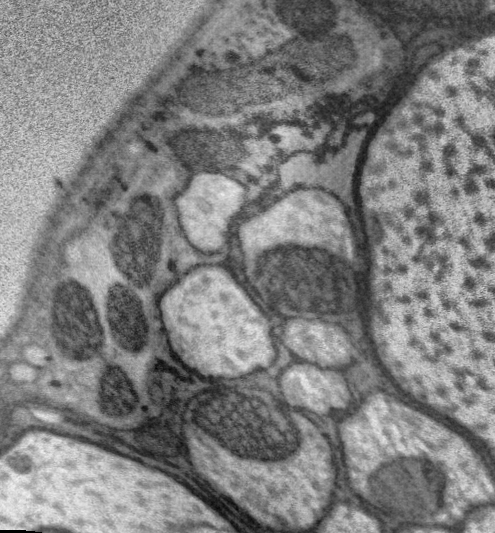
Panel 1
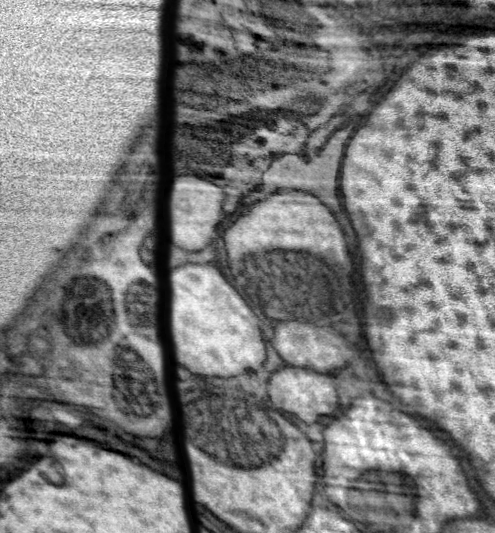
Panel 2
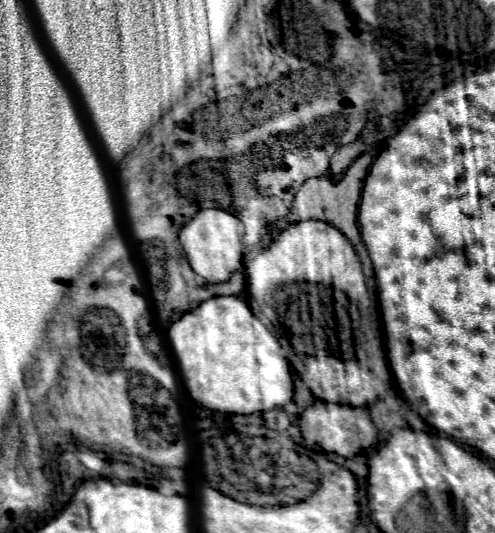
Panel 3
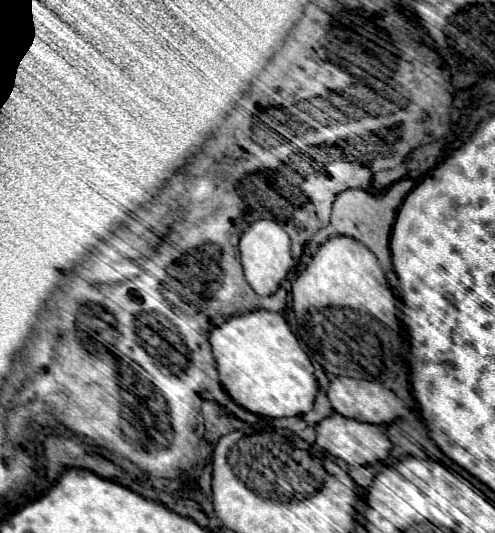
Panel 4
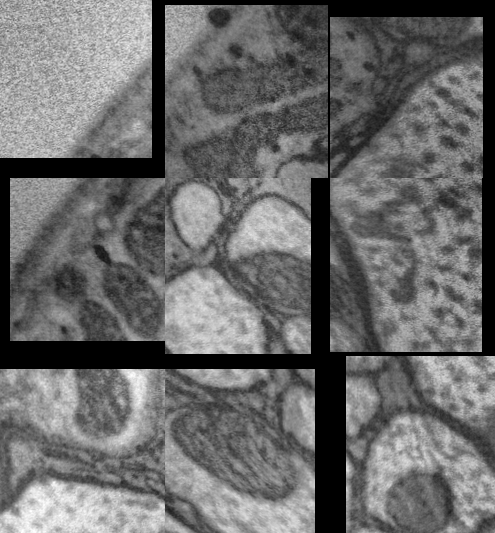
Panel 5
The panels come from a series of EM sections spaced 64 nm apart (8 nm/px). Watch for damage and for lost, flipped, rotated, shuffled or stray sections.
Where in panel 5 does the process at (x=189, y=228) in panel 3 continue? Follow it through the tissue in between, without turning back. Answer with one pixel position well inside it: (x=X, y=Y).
(x=197, y=210)

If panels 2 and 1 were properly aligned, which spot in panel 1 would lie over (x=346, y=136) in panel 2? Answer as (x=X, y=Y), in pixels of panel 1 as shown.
(x=364, y=131)

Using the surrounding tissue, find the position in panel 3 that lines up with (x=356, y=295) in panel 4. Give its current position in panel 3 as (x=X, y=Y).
(x=322, y=272)

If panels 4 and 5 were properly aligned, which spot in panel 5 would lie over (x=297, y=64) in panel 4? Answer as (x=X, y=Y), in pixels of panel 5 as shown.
(x=253, y=27)

